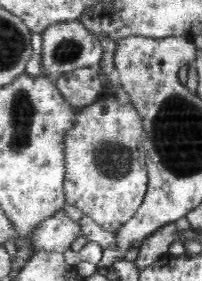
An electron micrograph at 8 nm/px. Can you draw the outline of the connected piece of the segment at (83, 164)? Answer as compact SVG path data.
M104 93L103 96L90 106L76 108L76 123L64 135L64 172L66 172L66 177L64 177L63 190L64 196L66 196L66 204L76 206L85 216L91 217L97 225L103 227L106 231L116 233L120 227L124 226L124 223L128 222L128 219L132 219L136 215L136 211L139 211L140 205L144 201L144 195L146 195L148 189L148 168L145 167L147 146L148 144L143 135L143 123L141 122L140 114L137 113L132 104L122 105L116 100L115 95Z

